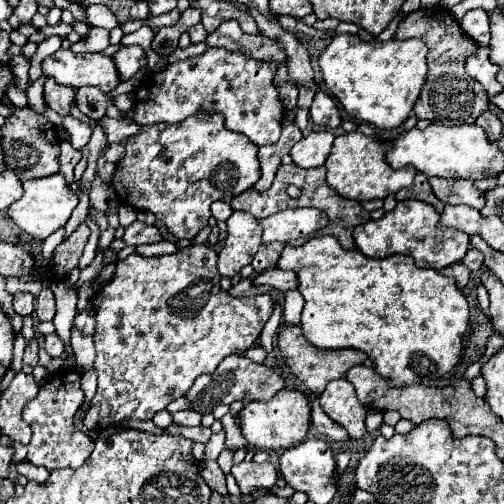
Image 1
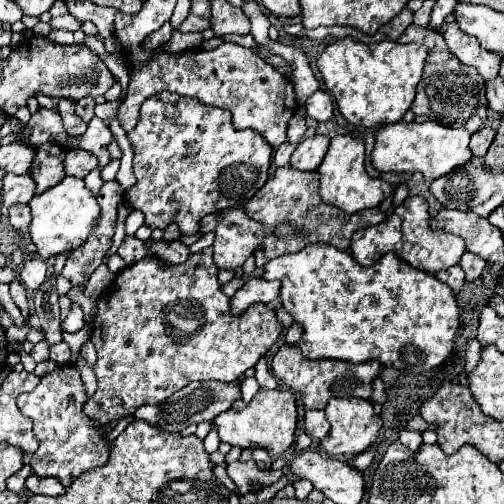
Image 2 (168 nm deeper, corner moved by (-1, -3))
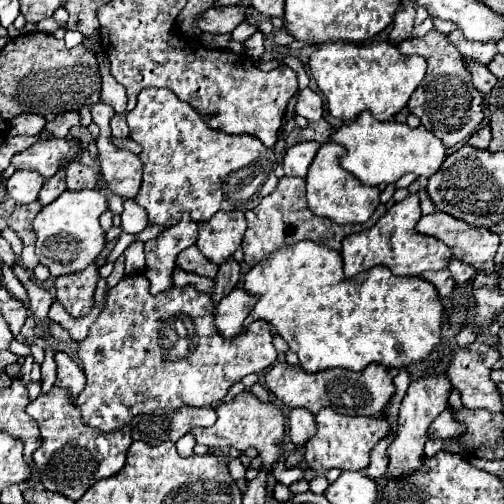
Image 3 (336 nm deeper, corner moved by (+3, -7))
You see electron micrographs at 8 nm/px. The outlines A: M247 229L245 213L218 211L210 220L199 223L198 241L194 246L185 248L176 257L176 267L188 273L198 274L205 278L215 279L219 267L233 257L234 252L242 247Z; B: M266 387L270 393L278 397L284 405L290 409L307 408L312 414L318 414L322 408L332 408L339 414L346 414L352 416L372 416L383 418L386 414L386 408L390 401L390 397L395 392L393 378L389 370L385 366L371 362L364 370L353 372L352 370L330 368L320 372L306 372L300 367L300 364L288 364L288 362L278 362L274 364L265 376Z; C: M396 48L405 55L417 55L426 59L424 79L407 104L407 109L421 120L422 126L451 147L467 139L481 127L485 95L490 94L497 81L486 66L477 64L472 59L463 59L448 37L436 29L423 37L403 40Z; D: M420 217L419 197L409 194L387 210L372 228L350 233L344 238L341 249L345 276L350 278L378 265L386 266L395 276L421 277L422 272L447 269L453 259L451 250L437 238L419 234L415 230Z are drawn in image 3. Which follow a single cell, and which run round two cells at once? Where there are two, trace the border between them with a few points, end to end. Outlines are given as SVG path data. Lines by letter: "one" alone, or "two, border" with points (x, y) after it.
A: two, border (194, 245), (206, 257), (218, 267)
B: one
C: two, border (464, 59), (464, 64), (471, 74), (471, 82), (484, 95)
D: one

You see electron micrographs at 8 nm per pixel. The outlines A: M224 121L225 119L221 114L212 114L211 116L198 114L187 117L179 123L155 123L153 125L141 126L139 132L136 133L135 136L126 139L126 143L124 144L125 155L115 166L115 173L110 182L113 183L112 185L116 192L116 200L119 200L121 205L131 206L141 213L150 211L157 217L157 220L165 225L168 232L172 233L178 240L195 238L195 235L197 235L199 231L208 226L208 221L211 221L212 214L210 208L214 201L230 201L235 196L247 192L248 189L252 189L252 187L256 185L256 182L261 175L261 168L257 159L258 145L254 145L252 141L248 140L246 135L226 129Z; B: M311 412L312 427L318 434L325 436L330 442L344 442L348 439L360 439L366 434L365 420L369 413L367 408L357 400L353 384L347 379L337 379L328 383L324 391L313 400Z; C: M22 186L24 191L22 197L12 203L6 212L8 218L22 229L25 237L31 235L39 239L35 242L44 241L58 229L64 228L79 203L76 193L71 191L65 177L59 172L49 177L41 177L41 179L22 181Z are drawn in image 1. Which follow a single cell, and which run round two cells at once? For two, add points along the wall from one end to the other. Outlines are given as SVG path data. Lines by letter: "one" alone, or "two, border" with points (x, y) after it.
A: one
B: two, border (316, 398), (322, 410), (340, 424), (350, 437)
C: one

